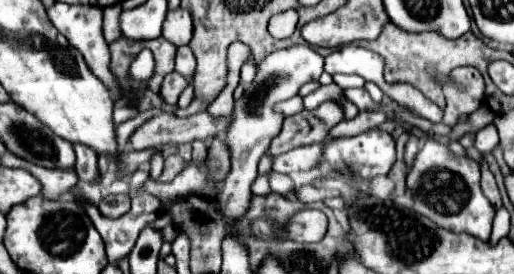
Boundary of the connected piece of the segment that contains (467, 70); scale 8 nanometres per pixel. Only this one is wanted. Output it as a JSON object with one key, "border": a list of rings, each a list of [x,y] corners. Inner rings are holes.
{"border":[[[474,66],[456,68],[448,74],[448,84],[444,84],[446,108],[442,122],[454,126],[462,114],[472,114],[484,104],[484,78]]]}

